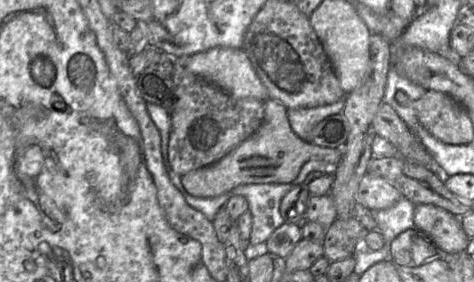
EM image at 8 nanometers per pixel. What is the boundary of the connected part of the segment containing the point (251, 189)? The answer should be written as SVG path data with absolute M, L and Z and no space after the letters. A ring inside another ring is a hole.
M309 160L306 163L303 164L303 166L301 167L298 175L296 176L296 178L291 181L291 182L287 182L287 183L276 183L276 182L272 182L272 183L251 183L251 184L243 184L243 185L239 185L235 188L233 188L232 190L230 190L228 193L230 193L230 197L228 197L225 201L224 204L232 197L232 196L236 196L236 195L241 195L244 196L248 202L248 210L251 212L252 214L252 229L251 229L251 235L250 235L250 239L248 242L248 245L257 245L260 244L262 242L265 242L269 236L272 234L272 232L277 229L280 225L282 225L285 221L287 221L286 216L284 216L284 214L281 211L281 201L283 199L283 197L286 195L286 193L288 193L291 189L293 189L296 185L302 184L305 180L305 178L307 177L307 175L313 171L320 171L322 169L330 169L330 168L334 168L332 166L329 166L328 164L326 164L324 161L322 160Z

